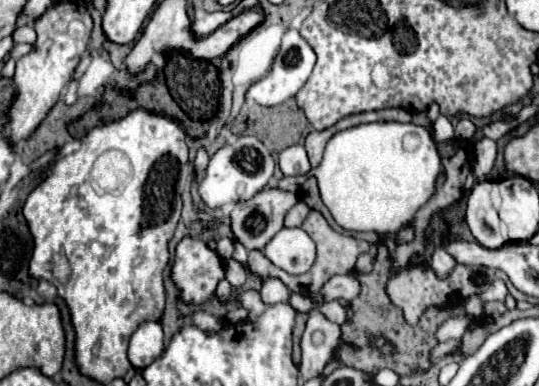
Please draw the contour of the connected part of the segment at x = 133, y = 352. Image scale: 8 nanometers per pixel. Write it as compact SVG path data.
M147 321L139 325L129 341L129 361L133 367L141 369L153 363L163 351L163 327L161 323Z

